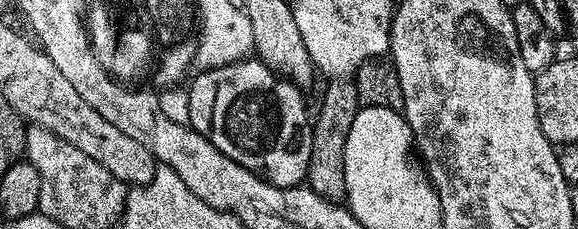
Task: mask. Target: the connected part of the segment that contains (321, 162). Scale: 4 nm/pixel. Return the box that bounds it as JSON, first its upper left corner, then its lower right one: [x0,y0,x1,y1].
[305,79,360,202]

